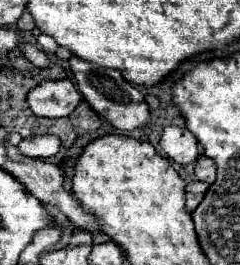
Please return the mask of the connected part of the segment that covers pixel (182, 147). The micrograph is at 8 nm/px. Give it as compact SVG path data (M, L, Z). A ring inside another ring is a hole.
M166 126L160 138L160 146L170 160L180 164L190 164L198 158L198 142L186 128Z

